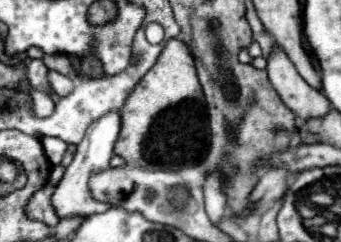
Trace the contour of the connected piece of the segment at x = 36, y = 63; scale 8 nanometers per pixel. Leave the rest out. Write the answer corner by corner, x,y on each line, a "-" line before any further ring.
30,60
28,62
28,82
32,88
40,88
40,90
50,90
50,84
46,80
46,72
48,68
44,66
42,60

